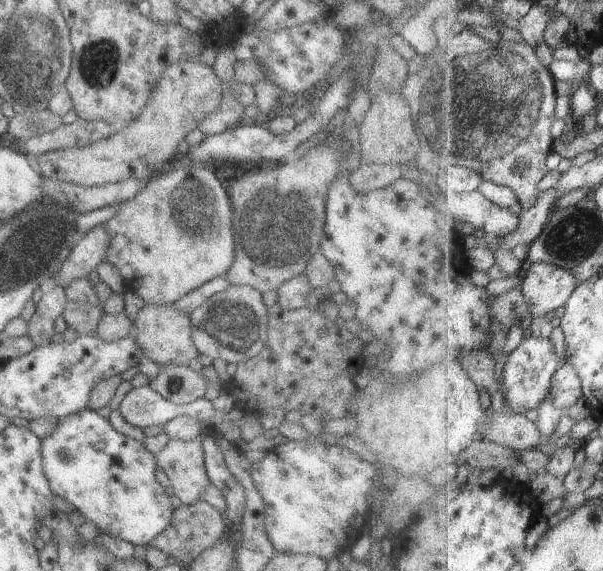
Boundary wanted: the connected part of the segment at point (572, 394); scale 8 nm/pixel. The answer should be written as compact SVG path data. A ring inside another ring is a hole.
M563 362L551 382L552 404L562 411L572 408L584 394L582 387L575 368Z

